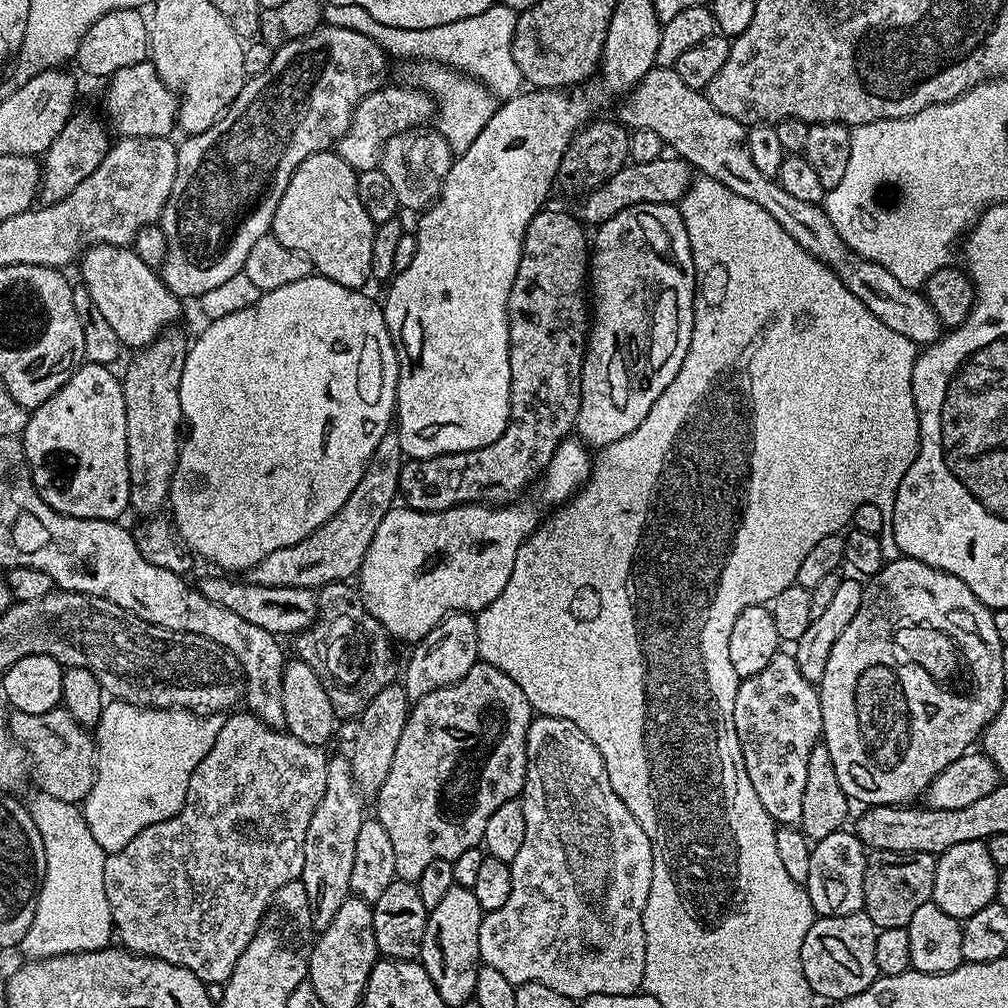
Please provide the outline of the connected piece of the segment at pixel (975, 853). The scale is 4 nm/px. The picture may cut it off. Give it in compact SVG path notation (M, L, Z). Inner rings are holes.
M985 841L958 842L958 846L950 846L950 850L936 856L931 903L946 910L946 914L955 920L963 922L970 914L982 910L982 906L995 901L999 881L999 871L994 858L990 858L990 850Z

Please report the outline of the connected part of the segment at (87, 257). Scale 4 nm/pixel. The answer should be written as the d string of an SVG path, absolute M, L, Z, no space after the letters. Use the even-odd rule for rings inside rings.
M95 244L81 255L78 269L82 287L94 298L94 306L110 322L125 349L139 350L154 343L180 316L181 297L176 296L160 278L157 269L146 266L128 246Z

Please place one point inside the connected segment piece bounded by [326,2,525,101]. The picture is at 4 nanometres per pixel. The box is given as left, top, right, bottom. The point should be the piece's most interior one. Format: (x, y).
(480, 46)

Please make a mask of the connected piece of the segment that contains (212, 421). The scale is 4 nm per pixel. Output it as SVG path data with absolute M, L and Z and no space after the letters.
M311 274L302 278L301 281L292 282L289 285L261 294L258 302L246 306L246 310L238 310L234 314L226 314L226 318L218 318L217 320L205 323L203 325L205 328L201 330L200 337L197 340L193 339L191 341L188 357L182 370L182 378L185 382L196 380L196 389L185 387L182 396L185 401L196 399L196 433L189 440L187 437L180 445L180 460L176 463L176 473L172 475L172 486L168 491L168 504L170 509L172 508L172 512L170 511L171 519L174 521L177 530L180 531L180 537L183 538L185 545L197 557L199 557L198 555L205 556L210 563L217 564L220 567L217 569L223 570L228 574L240 574L236 572L244 571L244 573L247 573L255 568L258 562L262 562L262 558L266 558L266 554L274 554L274 550L282 550L286 546L294 546L294 542L302 542L302 538L306 538L311 532L318 530L318 526L322 526L330 517L338 514L338 510L342 510L346 498L350 498L350 494L354 494L354 486L358 486L358 482L362 482L362 474L366 470L374 450L378 450L378 442L382 442L382 438L393 427L396 410L396 387L400 381L400 359L396 356L396 348L392 345L392 335L388 333L388 327L384 321L383 307L377 301L375 304L366 293L367 291L364 290L342 286L325 276Z

